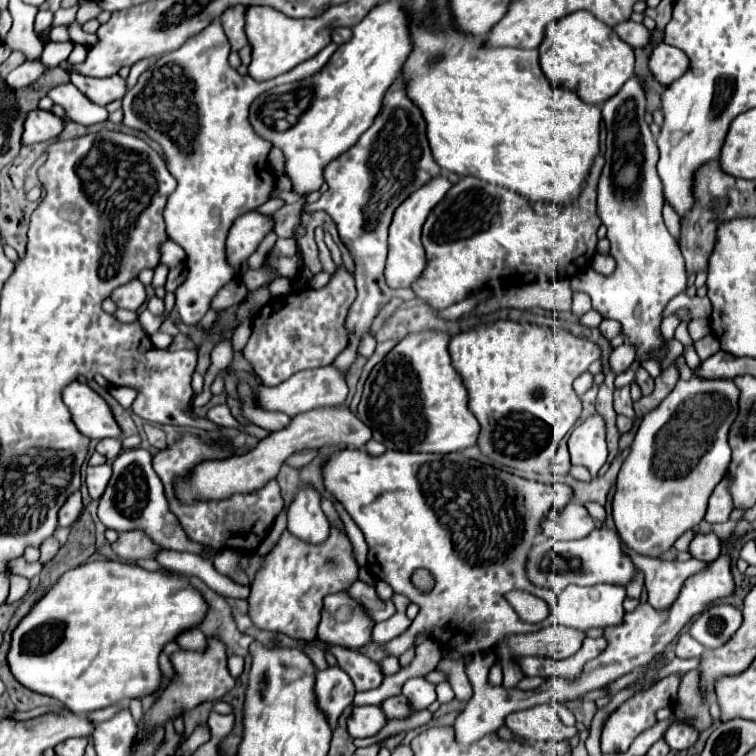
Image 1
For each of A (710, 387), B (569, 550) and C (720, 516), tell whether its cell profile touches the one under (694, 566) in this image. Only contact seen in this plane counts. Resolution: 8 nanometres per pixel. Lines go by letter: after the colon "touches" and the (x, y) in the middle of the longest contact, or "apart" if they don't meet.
A: touches (637, 551)
B: touches (627, 554)
C: apart

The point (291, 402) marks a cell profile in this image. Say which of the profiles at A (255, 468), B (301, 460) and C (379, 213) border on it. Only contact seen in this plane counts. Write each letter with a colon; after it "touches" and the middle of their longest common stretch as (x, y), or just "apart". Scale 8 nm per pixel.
A: touches (316, 408)
B: apart
C: touches (337, 368)

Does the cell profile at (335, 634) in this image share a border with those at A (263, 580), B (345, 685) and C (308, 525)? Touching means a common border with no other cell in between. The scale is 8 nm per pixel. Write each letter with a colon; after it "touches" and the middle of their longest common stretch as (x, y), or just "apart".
A: touches (321, 609)
B: apart
C: apart

